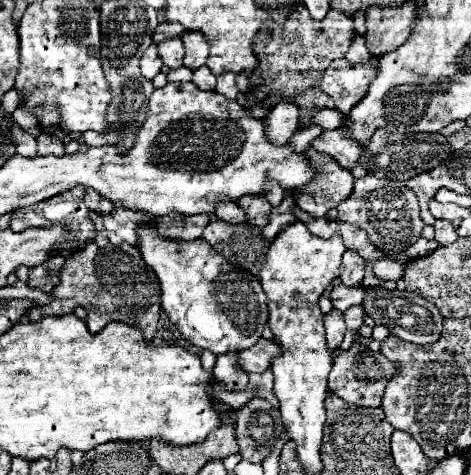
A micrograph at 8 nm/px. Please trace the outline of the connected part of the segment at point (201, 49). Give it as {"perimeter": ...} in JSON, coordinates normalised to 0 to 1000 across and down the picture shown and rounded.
{"perimeter":[[[395,67],[386,76],[386,88],[395,97],[395,118],[391,118],[391,139],[403,147],[416,147],[437,135],[442,122],[442,93],[433,88],[433,76],[420,67]]]}

